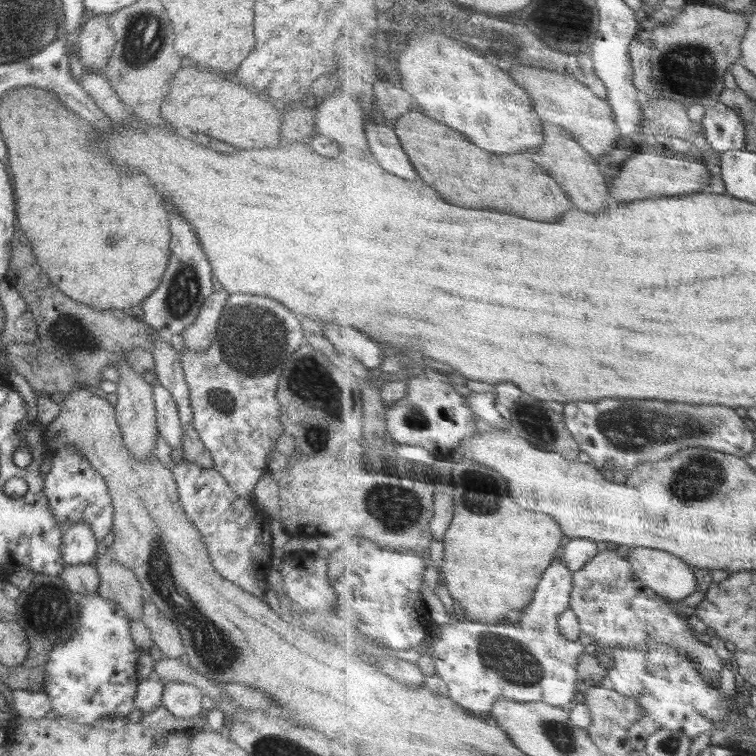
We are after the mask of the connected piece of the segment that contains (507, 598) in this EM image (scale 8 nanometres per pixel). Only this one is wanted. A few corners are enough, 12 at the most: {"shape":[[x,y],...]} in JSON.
{"shape":[[454,461],[447,588],[465,620],[526,609],[568,540],[494,469]]}

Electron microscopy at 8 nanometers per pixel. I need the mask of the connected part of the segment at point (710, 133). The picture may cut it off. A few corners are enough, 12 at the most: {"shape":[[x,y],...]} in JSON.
{"shape":[[721,103],[706,109],[702,123],[720,152],[748,146],[746,124]]}

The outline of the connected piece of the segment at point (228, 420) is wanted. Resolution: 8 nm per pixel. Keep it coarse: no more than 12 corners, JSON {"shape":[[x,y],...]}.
{"shape":[[229,294],[184,346],[192,426],[248,502],[284,433],[277,386],[304,344],[278,300]]}

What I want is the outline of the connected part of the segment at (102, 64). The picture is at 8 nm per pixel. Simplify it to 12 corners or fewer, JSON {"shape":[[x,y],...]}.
{"shape":[[87,13],[80,63],[104,75],[117,44],[106,14]]}

